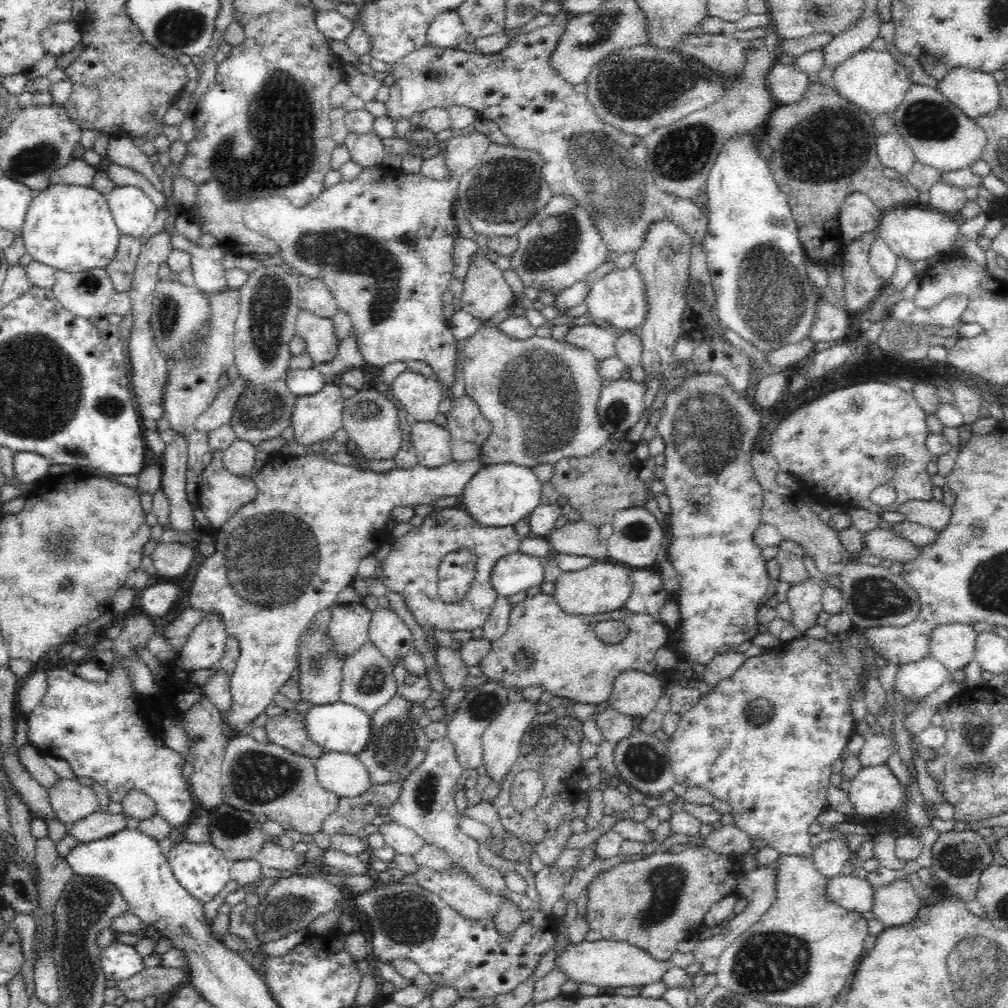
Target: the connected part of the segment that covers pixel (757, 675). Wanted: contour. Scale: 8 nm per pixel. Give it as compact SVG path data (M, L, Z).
M857 627L852 636L841 642L841 645L837 638L834 642L826 642L825 639L799 636L789 641L781 641L775 647L765 650L761 655L744 659L742 666L732 676L720 680L711 692L701 694L697 704L681 715L681 720L678 722L674 734L666 740L675 782L687 787L702 787L712 793L716 802L722 801L729 804L733 824L748 833L752 840L761 838L778 854L791 854L792 856L812 859L814 847L810 842L809 826L816 821L817 816L820 816L822 812L829 808L826 792L828 792L828 787L831 786L832 764L846 748L850 736L855 734L857 722L853 718L850 702L852 702L852 694L856 690L862 690L862 686L864 686L864 676L867 672L866 662L864 661L866 648L872 650L870 639L866 637L864 627Z

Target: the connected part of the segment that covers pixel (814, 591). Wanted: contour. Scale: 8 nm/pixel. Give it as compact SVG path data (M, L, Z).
M808 578L804 583L794 584L787 592L787 602L792 612L791 622L799 634L816 626L822 612L821 596L824 582Z

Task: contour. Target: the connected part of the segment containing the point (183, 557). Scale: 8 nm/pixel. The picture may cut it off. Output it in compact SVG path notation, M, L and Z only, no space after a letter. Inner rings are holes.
M159 542L152 552L151 558L155 573L162 577L182 576L194 559L193 548L180 542Z

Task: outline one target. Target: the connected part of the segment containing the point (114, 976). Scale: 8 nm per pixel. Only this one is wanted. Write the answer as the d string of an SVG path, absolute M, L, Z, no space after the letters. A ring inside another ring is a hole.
M113 941L108 948L100 950L102 971L110 984L132 978L145 968L143 957L136 952L135 946Z

